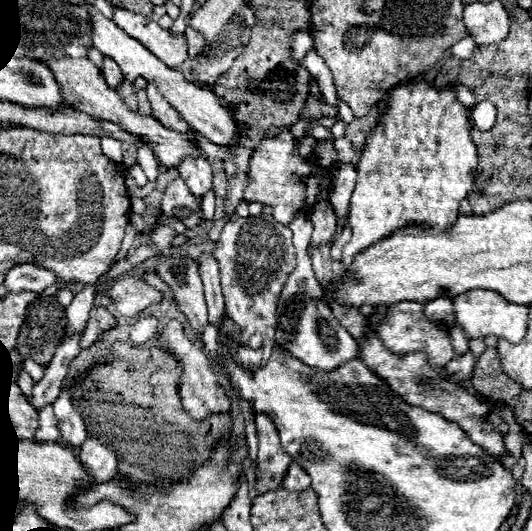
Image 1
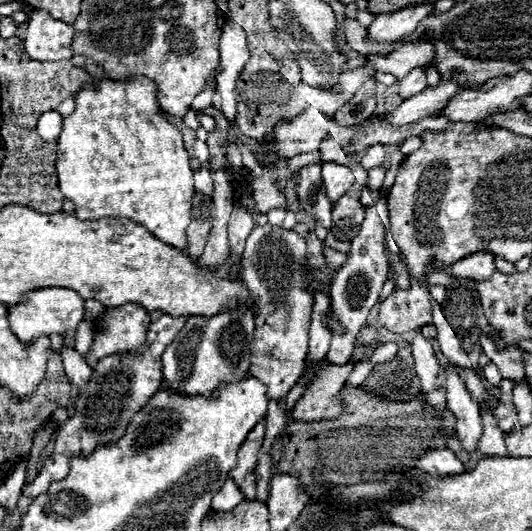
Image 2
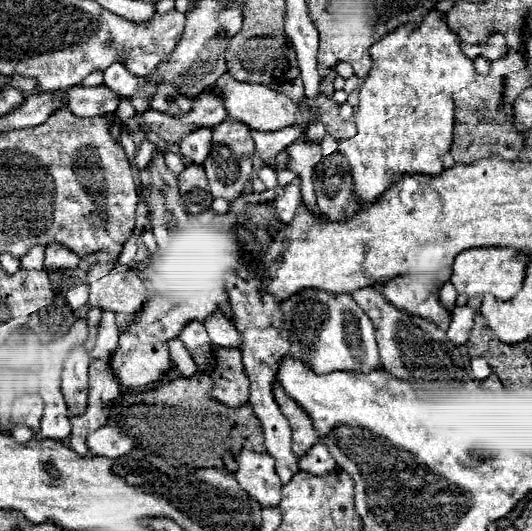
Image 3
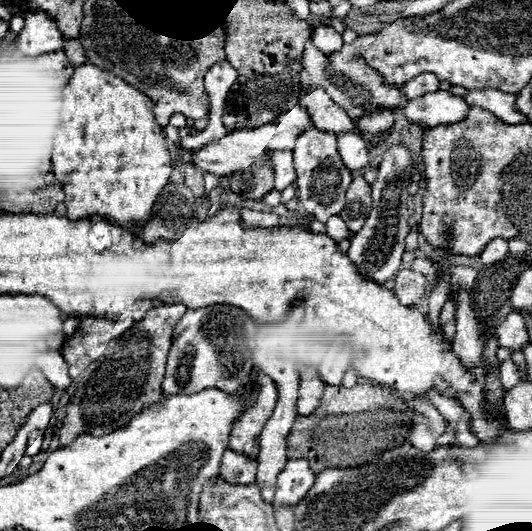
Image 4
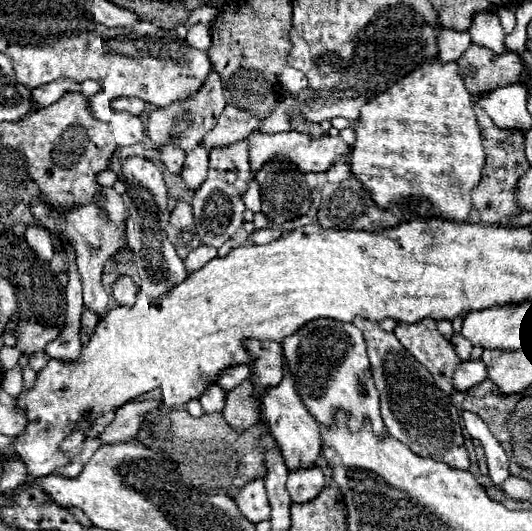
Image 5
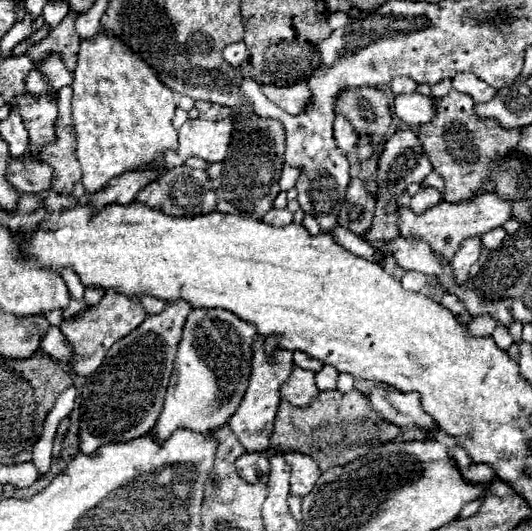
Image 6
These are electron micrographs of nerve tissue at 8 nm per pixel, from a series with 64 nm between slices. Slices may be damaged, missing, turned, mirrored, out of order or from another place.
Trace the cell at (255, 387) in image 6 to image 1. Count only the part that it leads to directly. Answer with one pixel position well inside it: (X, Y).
(271, 466)

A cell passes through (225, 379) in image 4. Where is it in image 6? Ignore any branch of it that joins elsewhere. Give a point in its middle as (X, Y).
(211, 373)

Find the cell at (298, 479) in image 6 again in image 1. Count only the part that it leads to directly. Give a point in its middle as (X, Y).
(236, 517)

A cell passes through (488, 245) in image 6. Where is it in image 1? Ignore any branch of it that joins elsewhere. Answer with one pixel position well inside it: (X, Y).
(25, 278)

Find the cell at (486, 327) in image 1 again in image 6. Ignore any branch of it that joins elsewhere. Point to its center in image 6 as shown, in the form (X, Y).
(22, 290)

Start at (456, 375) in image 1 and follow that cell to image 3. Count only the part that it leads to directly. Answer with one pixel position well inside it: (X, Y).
(462, 320)

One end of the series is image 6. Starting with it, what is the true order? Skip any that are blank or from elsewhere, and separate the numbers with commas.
6, 5, 4, 3, 2, 1

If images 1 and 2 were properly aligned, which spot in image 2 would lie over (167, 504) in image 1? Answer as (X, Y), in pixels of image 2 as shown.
(362, 496)

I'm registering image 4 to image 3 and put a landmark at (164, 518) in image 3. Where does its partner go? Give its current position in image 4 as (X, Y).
(391, 517)

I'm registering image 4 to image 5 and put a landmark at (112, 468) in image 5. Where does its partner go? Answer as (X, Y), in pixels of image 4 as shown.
(426, 469)

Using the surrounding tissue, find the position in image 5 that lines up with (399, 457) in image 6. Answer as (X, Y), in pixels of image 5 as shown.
(147, 463)

